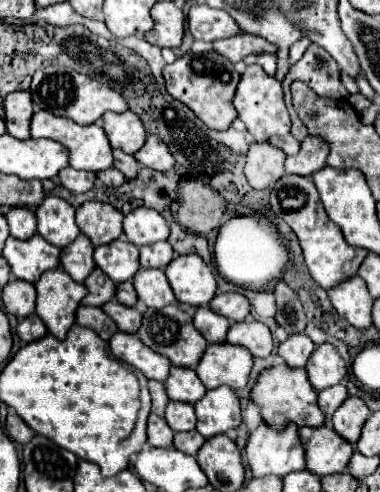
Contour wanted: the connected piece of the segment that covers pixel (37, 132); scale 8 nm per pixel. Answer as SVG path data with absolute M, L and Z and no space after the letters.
M38 110L32 118L30 125L30 134L32 138L50 138L60 144L64 144L70 150L70 166L76 170L108 170L114 166L114 156L112 156L112 146L108 136L104 134L100 124L90 124L90 126L80 126L64 116L54 116L52 112Z

